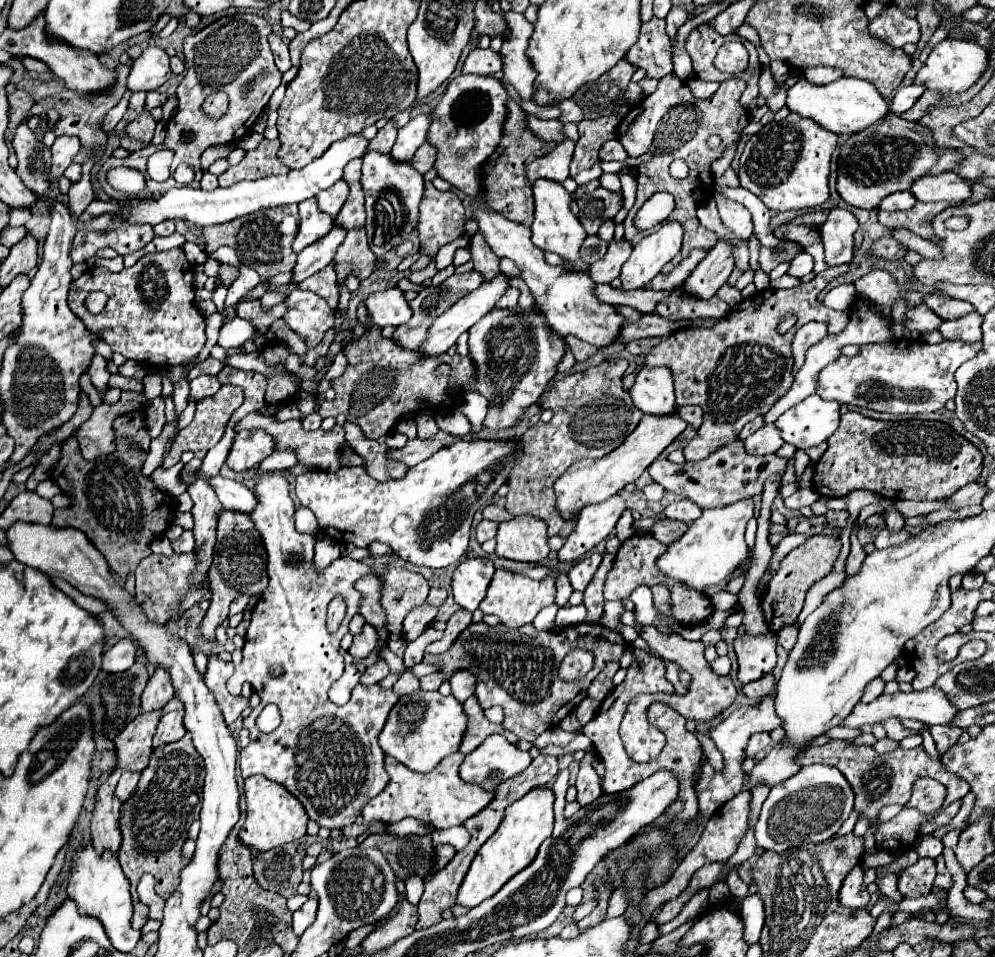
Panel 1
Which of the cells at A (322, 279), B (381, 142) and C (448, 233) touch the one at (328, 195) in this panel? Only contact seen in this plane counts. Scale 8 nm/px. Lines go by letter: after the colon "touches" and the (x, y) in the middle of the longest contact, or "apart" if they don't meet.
A: apart
B: apart
C: apart

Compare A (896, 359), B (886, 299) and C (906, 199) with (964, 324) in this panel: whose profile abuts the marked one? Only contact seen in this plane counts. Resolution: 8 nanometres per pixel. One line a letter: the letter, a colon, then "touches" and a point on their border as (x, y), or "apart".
A: touches (963, 341)
B: apart
C: apart

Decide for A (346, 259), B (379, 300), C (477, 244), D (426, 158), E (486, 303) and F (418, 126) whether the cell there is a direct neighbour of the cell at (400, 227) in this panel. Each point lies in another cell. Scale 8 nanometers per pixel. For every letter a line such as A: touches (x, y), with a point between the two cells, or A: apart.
A: touches (369, 242)
B: apart
C: apart
D: touches (416, 168)
E: apart
F: touches (398, 158)

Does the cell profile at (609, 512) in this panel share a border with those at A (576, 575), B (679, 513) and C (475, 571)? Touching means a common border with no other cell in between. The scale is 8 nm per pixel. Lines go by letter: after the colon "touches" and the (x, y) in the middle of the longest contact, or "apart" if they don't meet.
A: touches (581, 557)
B: apart
C: apart

